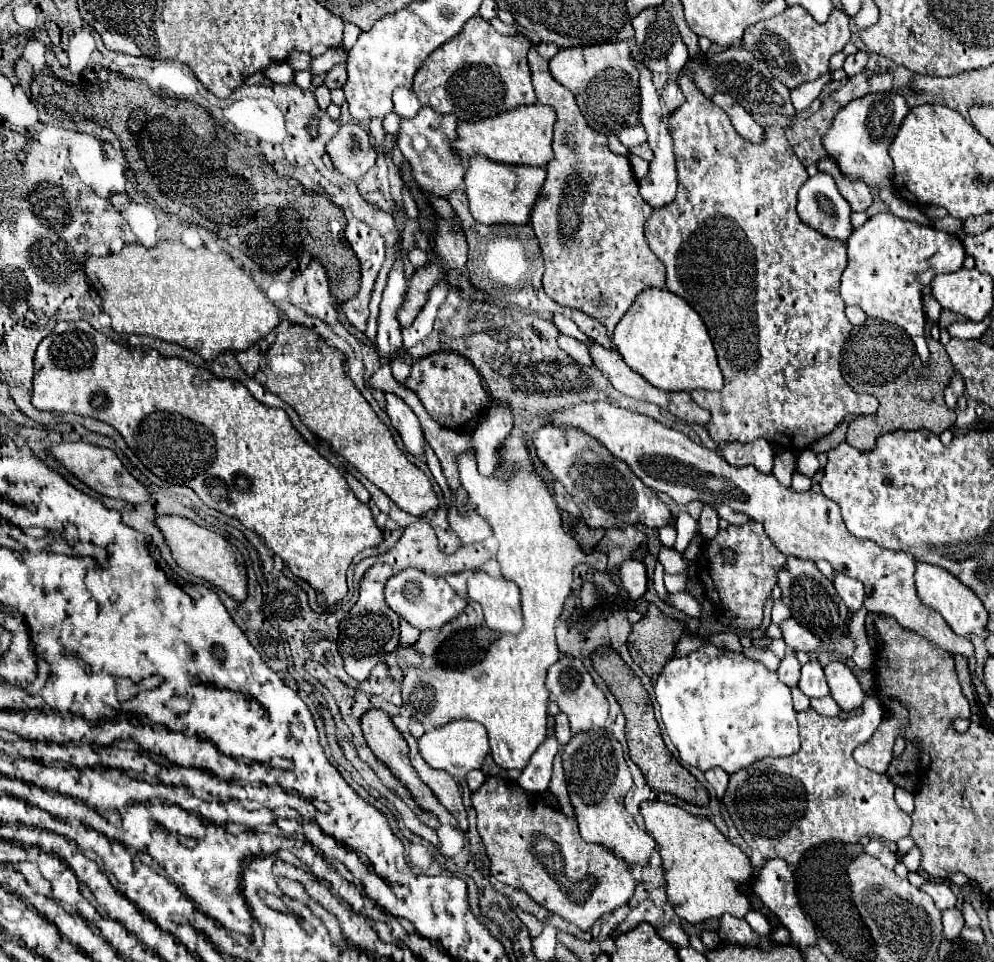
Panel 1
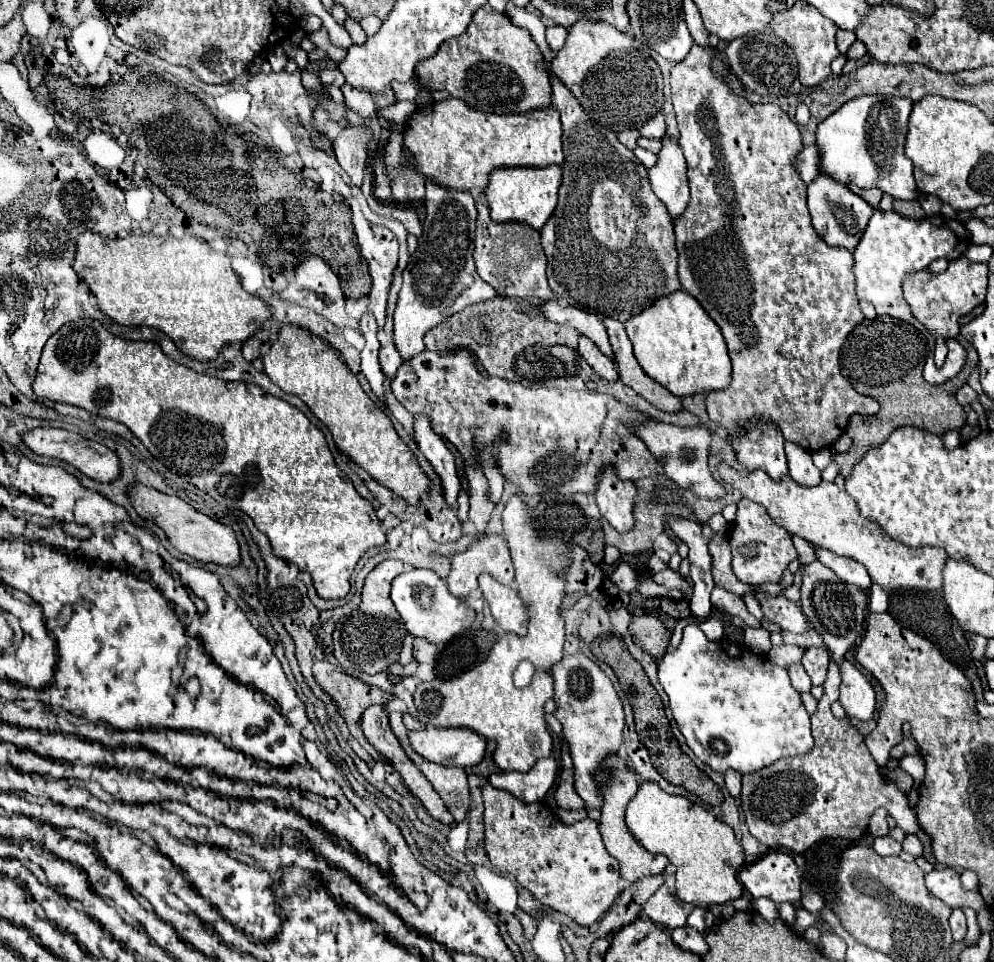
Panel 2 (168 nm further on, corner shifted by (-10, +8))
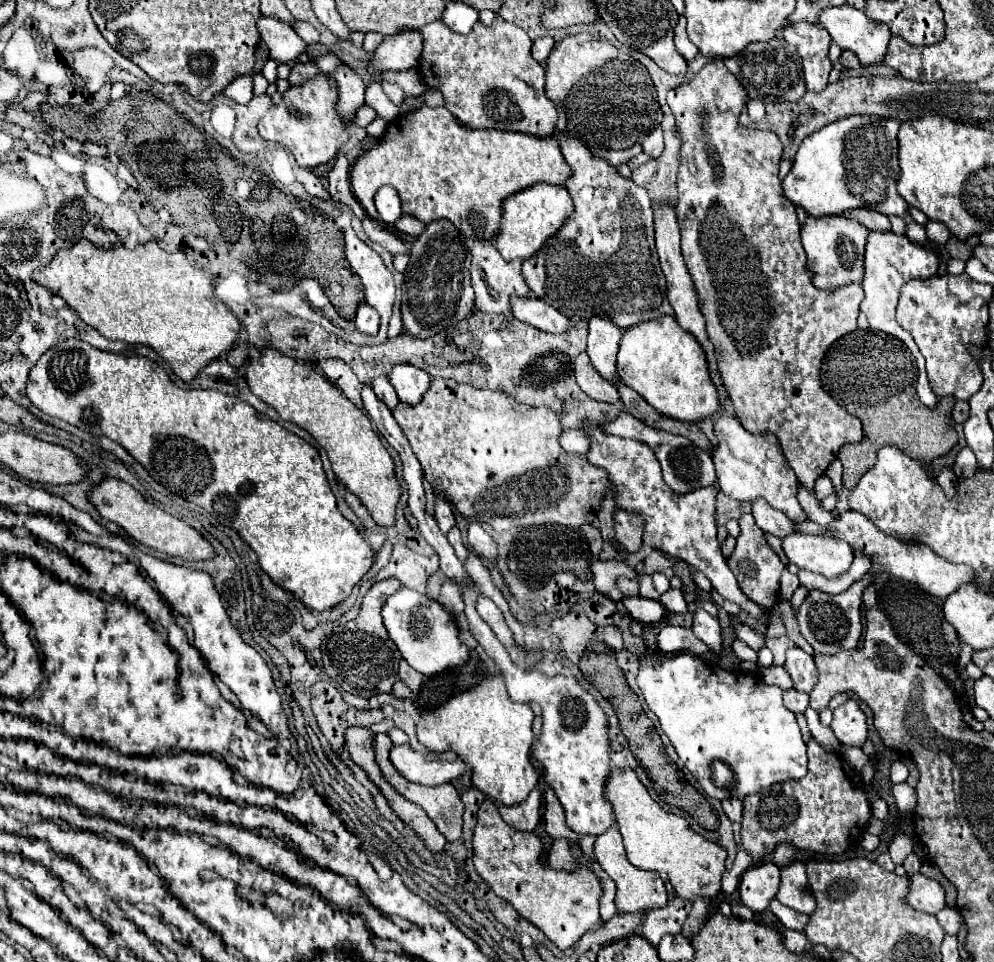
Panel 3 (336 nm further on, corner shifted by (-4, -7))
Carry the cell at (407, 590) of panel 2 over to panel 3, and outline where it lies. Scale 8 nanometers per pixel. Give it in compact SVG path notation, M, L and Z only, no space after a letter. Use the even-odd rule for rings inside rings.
M400 588L396 594L388 598L382 608L382 620L388 630L390 640L400 650L402 658L420 674L434 676L448 668L462 666L468 660L468 646L460 642L458 628L454 616L444 610L436 600L422 596L420 592L412 592L408 588Z

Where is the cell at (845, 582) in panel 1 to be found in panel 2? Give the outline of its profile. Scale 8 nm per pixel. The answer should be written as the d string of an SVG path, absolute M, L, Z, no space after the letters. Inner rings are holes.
M816 547L816 557L826 567L830 567L842 581L858 585L860 589L870 589L872 581L870 581L870 575L868 575L866 567L862 567L862 563L858 563L854 559L848 559L848 557L840 557L840 555L830 553L828 549L822 549L822 547Z

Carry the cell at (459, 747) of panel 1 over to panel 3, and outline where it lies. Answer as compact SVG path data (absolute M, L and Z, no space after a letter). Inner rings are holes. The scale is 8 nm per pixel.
M408 744L390 750L390 762L410 782L424 786L440 786L458 778L466 764L454 752L414 752Z

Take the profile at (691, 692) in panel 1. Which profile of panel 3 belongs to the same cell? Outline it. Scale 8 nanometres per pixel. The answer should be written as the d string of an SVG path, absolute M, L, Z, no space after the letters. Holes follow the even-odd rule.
M684 652L660 664L640 668L636 682L644 694L648 708L658 716L658 722L666 732L666 736L670 738L676 754L680 756L684 766L692 772L692 776L700 782L702 790L708 796L718 800L724 798L742 800L776 782L800 780L806 774L806 744L802 740L796 718L792 712L784 708L782 690L778 686L764 684L764 680L758 674L726 672L720 666L708 666L698 656ZM714 760L720 760L730 766L732 770L730 786L718 788L716 784L712 784L710 772Z

